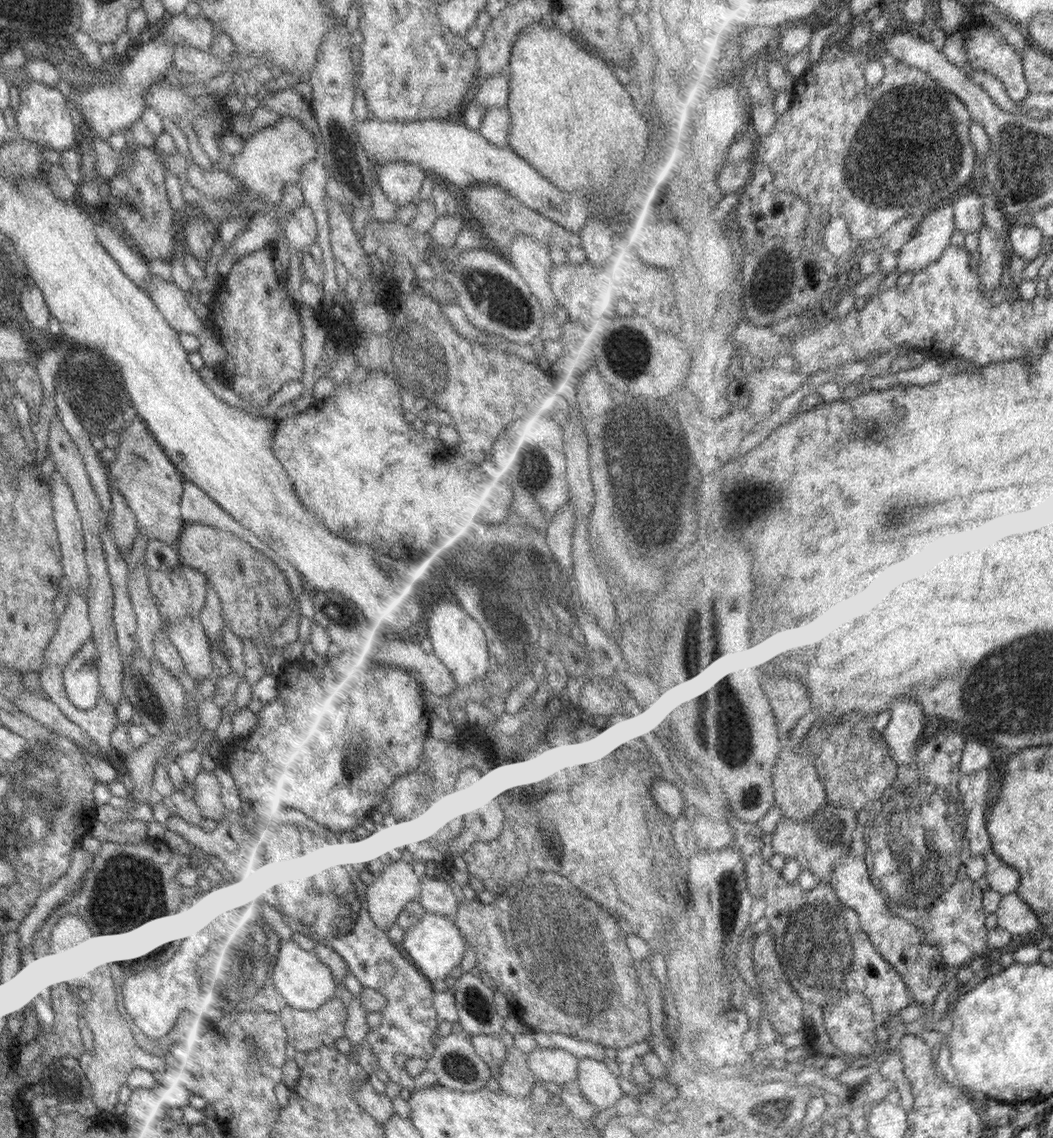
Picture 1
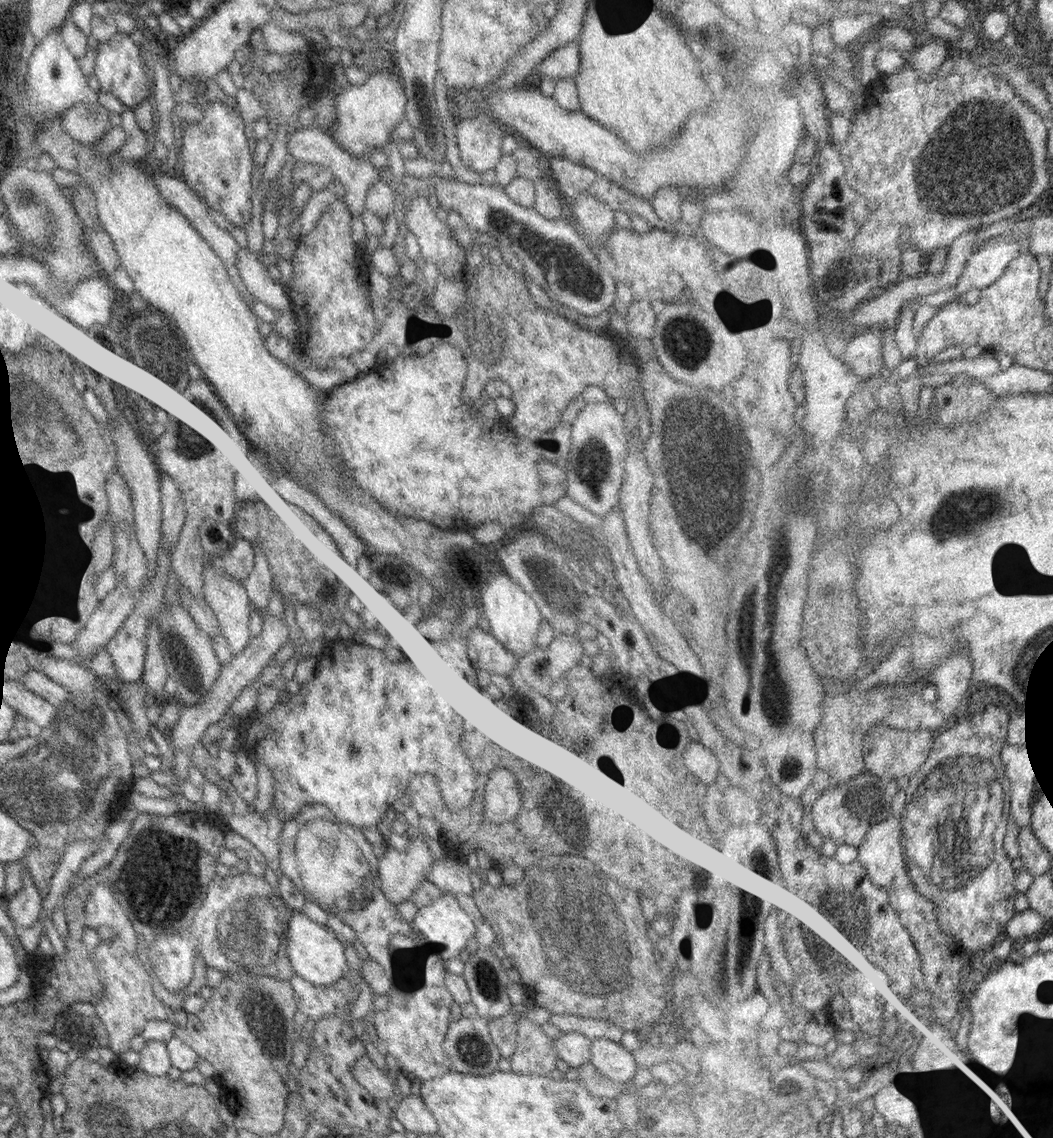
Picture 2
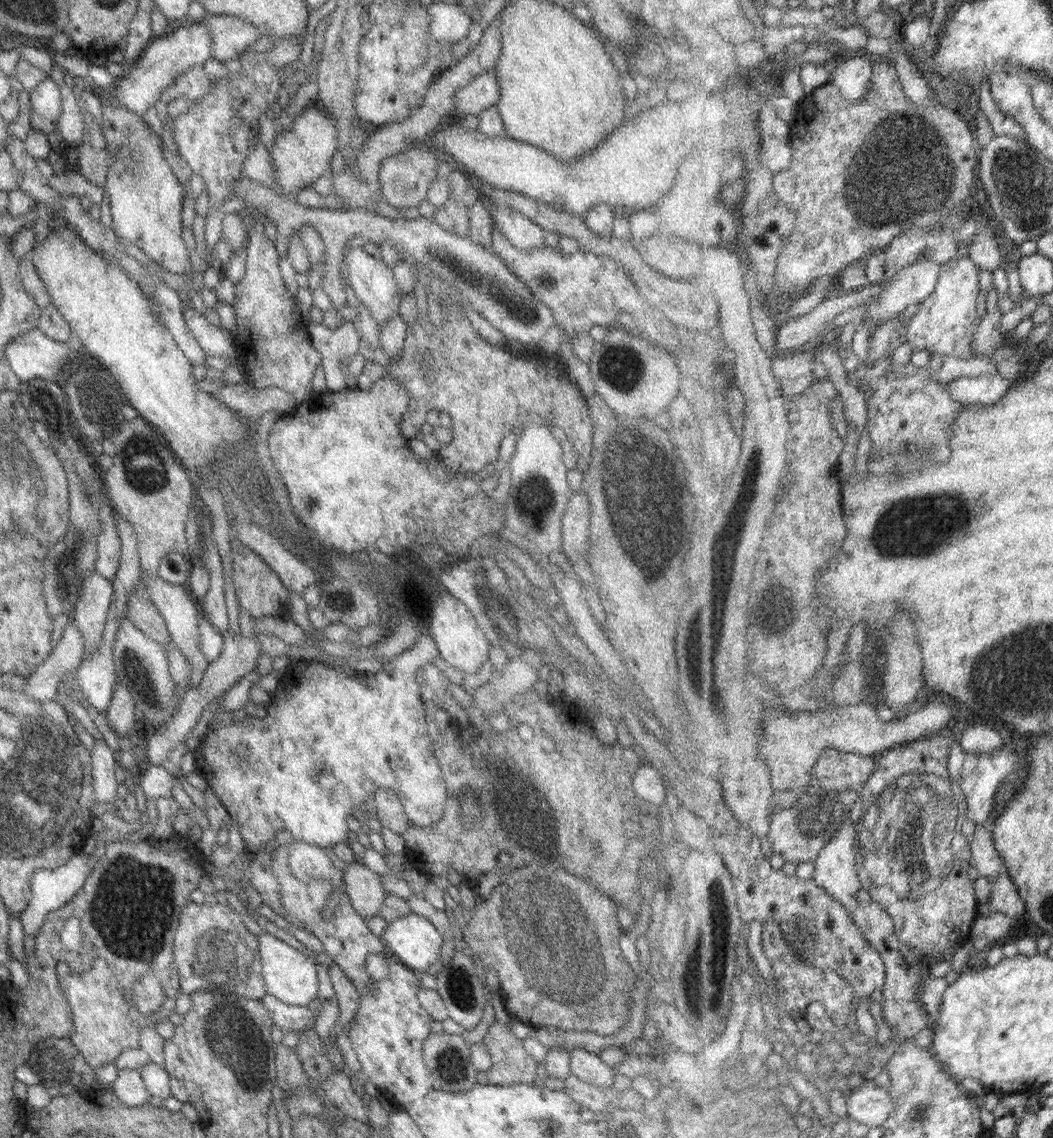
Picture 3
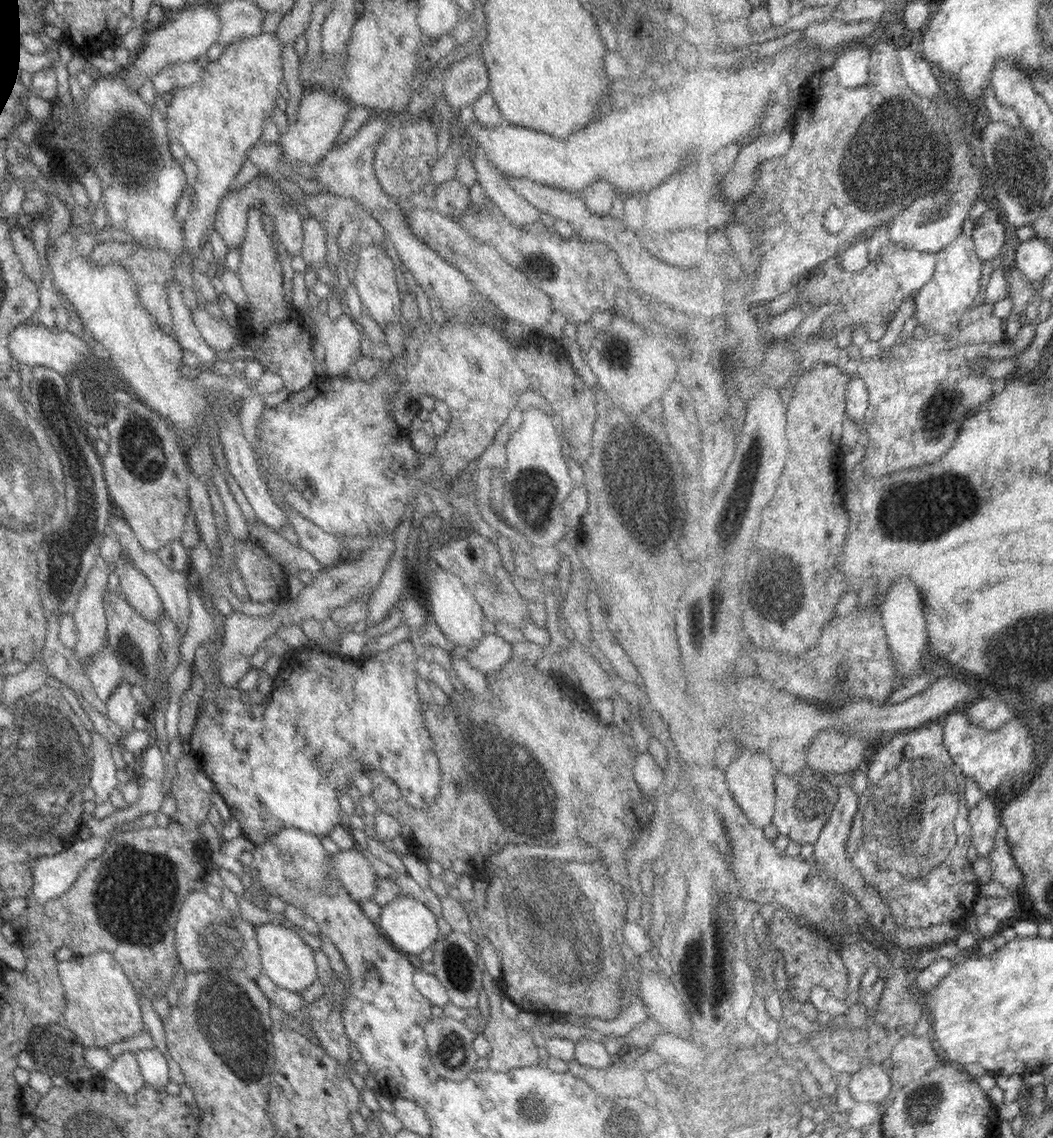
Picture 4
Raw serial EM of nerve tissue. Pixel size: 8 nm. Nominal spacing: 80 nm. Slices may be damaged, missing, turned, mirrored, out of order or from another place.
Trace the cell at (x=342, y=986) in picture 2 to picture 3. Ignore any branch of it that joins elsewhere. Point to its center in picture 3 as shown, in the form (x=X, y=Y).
(x=289, y=1019)

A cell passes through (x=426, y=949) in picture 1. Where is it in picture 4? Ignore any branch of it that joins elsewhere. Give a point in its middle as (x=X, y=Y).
(x=408, y=923)

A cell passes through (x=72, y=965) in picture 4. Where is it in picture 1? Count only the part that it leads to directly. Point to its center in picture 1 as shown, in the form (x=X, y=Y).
(x=107, y=1066)

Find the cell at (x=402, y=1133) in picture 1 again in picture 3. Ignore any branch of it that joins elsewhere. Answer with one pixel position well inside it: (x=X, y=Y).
(x=400, y=1127)

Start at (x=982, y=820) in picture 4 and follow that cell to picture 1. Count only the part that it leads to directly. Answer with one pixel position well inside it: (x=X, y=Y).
(x=1005, y=880)

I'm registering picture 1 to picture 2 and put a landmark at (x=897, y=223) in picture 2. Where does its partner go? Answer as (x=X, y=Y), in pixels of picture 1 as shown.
(x=827, y=220)

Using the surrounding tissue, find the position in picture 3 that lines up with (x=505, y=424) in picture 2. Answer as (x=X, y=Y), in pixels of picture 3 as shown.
(x=449, y=452)

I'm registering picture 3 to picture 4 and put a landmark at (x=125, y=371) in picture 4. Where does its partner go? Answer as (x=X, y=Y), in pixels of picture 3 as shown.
(x=126, y=383)

